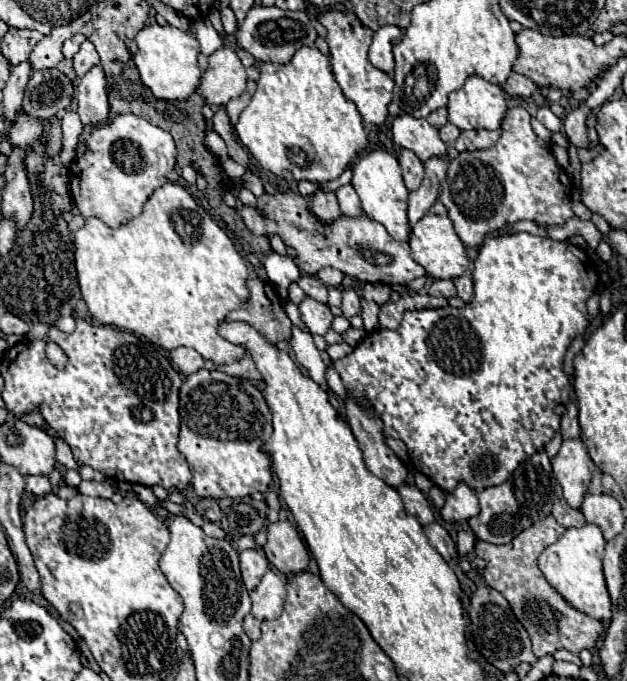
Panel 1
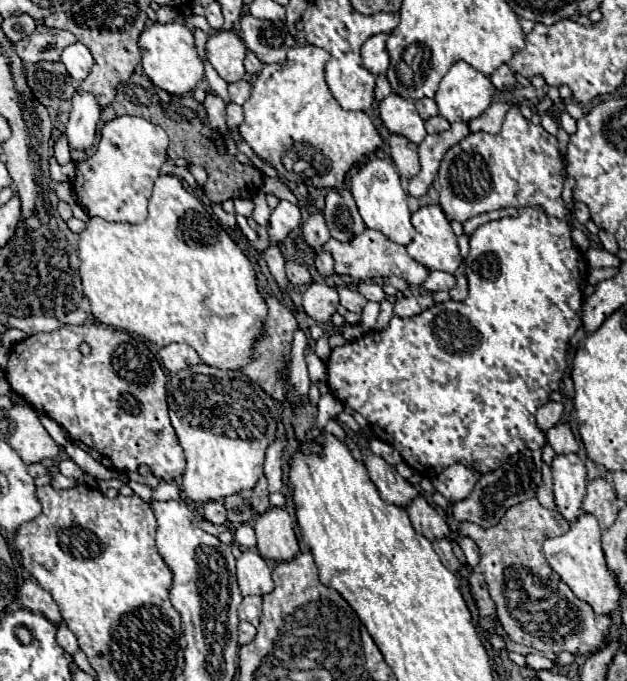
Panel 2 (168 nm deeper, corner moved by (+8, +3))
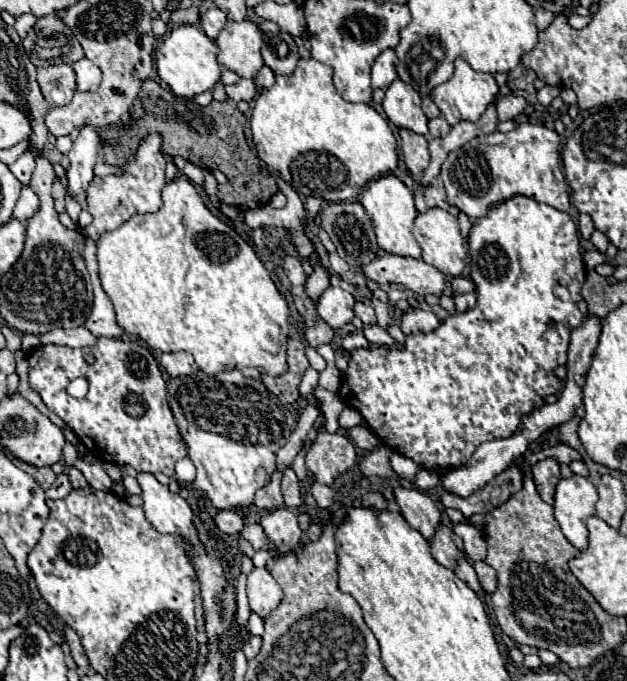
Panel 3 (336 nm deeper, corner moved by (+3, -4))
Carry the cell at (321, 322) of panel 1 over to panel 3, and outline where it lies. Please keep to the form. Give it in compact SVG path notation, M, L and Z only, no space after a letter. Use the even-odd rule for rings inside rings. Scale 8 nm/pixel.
M328 287L316 303L316 313L332 329L338 329L344 323L352 321L352 317L354 317L352 305L354 305L354 297L348 291L340 289L340 287Z

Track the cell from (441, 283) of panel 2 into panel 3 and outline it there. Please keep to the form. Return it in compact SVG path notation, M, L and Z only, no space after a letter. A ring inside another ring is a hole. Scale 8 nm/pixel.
M452 277L450 279L450 289L452 289L452 295L470 293L470 291L474 291L474 283L466 277Z

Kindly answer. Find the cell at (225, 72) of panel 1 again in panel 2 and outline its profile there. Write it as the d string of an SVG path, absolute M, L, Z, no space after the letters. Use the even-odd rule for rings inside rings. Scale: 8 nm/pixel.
M217 30L207 38L207 60L227 82L237 82L243 78L243 58L247 56L247 46L235 30Z

